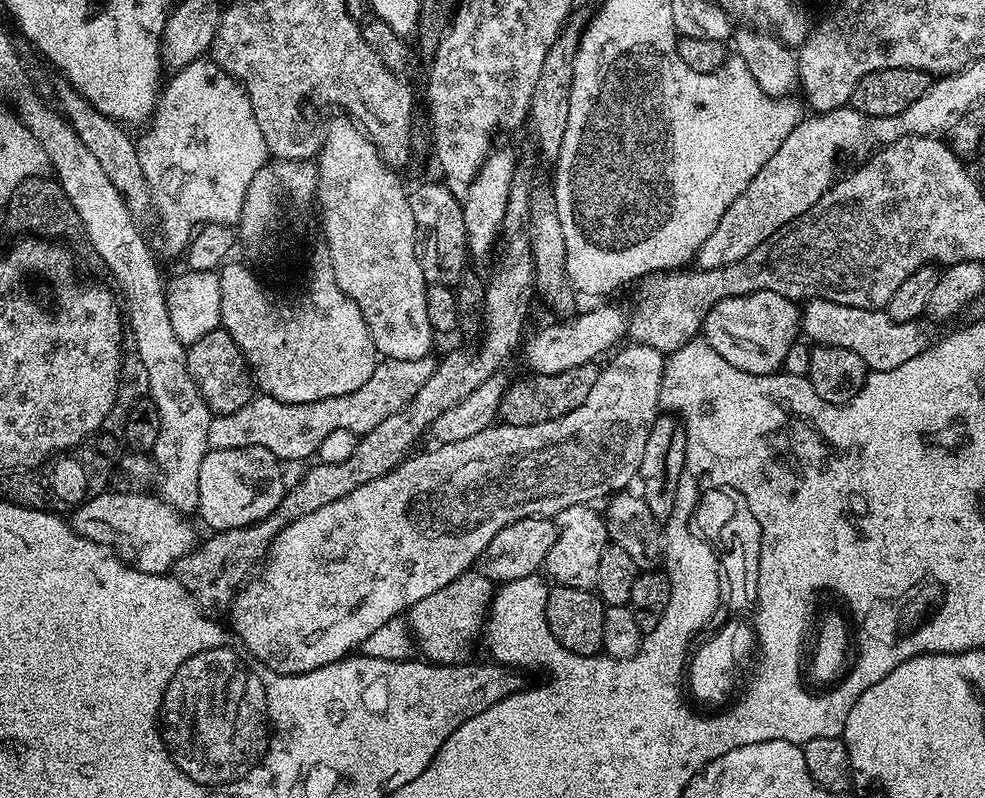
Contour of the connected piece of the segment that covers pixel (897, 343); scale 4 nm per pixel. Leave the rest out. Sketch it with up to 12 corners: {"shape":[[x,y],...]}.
{"shape":[[810,300],[799,327],[813,345],[852,350],[874,372],[923,356],[927,323]]}

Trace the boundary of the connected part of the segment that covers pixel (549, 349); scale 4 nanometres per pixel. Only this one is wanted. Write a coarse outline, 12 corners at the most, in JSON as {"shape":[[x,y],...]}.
{"shape":[[608,304],[531,333],[524,360],[553,376],[599,361],[625,339]]}

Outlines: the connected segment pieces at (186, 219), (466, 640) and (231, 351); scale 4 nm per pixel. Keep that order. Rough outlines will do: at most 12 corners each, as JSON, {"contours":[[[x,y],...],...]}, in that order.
{"contours":[[[210,58],[163,85],[136,154],[183,253],[232,226],[270,157]],[[475,570],[408,609],[425,661],[453,666],[484,624],[493,581]],[[223,326],[187,345],[209,412],[253,400],[254,381]]]}

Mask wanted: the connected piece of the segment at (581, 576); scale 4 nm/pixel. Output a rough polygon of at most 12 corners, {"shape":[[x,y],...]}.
{"shape":[[592,504],[566,506],[543,567],[562,586],[595,589],[609,547]]}

